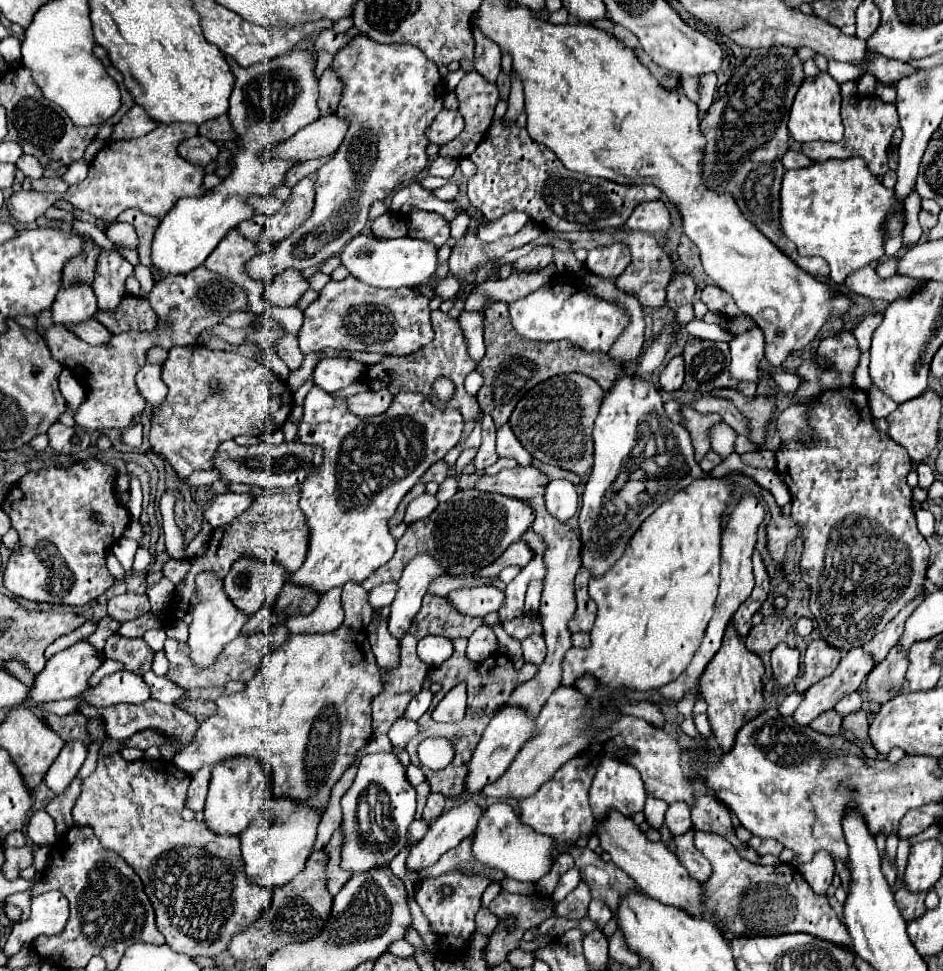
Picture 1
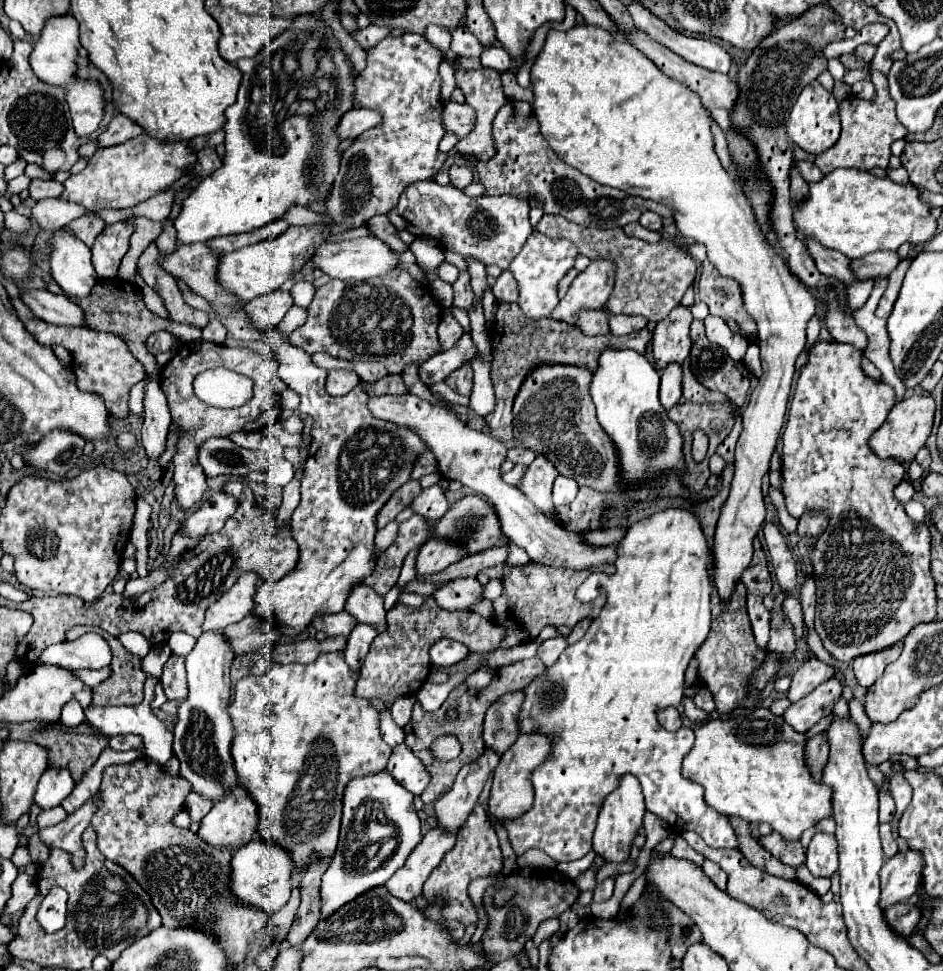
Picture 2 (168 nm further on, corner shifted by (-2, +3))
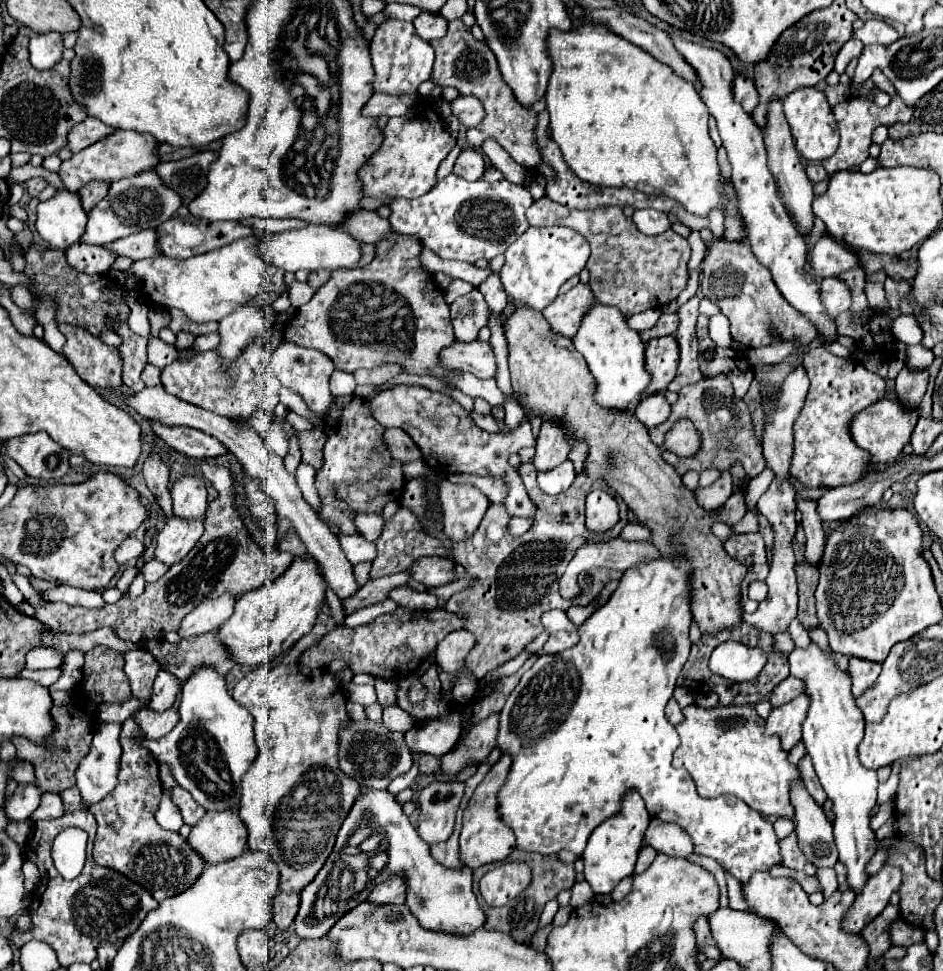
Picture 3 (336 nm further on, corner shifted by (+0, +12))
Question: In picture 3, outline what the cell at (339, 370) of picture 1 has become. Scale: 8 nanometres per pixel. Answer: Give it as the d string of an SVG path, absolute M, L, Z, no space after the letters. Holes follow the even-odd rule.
M339 369L333 371L333 377L329 379L329 385L331 385L331 393L333 397L341 397L341 395L353 395L357 383L353 379L351 373L341 373Z

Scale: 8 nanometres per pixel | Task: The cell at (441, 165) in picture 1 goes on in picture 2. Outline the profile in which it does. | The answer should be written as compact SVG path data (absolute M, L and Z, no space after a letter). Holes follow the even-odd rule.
M451 166L447 172L449 172L451 184L455 188L465 188L473 180L473 172L467 166Z

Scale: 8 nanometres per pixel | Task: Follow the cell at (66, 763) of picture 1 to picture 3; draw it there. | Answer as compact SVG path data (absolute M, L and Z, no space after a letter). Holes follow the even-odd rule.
M35 783L31 785L19 785L11 797L5 799L3 803L3 813L7 821L25 821L31 817L31 813L37 809L41 791L37 789Z

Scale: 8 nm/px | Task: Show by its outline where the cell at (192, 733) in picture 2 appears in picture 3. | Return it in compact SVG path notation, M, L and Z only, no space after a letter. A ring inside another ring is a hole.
M201 669L201 673L195 673L183 685L181 693L181 721L177 729L157 741L145 738L139 741L157 761L169 765L177 785L189 791L197 805L207 811L235 809L241 793L241 777L257 757L257 747L253 741L253 717L229 697L225 679L217 677L213 669ZM219 793L229 793L229 797L221 797Z

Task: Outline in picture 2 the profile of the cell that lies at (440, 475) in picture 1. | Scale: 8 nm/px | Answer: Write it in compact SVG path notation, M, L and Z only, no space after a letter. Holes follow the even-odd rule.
M427 450L427 454L423 454L423 458L419 458L419 466L415 466L415 474L411 474L415 480L419 480L425 474L433 474L437 472L437 458L431 450Z

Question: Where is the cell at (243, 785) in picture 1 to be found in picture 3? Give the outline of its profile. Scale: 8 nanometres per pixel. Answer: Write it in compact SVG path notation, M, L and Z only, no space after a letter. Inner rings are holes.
M221 811L221 813L205 813L205 817L191 829L189 833L189 847L201 855L205 865L217 865L239 857L245 851L245 825L237 817L237 811Z

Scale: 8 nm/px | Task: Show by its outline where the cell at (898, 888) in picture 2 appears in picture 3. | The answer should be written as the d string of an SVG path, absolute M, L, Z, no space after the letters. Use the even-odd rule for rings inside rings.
M881 867L877 875L873 875L861 893L855 897L853 905L847 909L841 927L847 933L861 933L869 921L873 921L889 903L889 897L901 885L901 871L893 867Z

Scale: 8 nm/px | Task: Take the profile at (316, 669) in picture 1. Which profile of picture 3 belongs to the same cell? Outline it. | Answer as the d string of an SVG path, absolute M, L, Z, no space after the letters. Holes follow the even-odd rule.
M261 665L249 671L233 689L233 699L255 717L255 745L259 749L255 765L245 773L239 801L239 817L247 827L249 851L267 853L279 867L279 891L299 893L325 865L333 851L335 837L349 815L361 787L345 777L337 765L337 729L349 721L345 695L329 671L299 673L295 666Z

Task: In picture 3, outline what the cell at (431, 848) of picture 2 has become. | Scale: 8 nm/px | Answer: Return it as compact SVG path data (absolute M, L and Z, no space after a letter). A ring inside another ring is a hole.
M391 877L379 883L367 897L367 903L373 905L403 905L405 903L405 883L401 877Z

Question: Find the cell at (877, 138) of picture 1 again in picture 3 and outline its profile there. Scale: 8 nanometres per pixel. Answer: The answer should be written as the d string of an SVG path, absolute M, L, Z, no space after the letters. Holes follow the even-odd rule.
M875 71L871 79L875 79L875 85L879 89L883 89L885 93L891 95L891 103L881 109L881 107L877 107L871 101L863 101L863 99L857 99L857 97L851 97L847 101L843 101L841 105L837 105L837 109L833 109L833 115L835 115L835 121L837 121L837 127L839 127L839 133L841 133L841 143L839 143L837 153L821 163L829 175L833 175L837 171L845 171L845 169L849 169L853 165L861 165L869 157L867 149L871 145L871 133L875 131L875 127L879 127L879 125L887 125L889 127L893 123L907 123L911 120L913 109L906 105L903 99L897 95L897 91L893 89L891 81L881 71Z

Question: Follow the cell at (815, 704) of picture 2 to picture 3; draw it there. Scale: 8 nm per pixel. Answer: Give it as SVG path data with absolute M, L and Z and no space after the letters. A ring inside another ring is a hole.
M799 695L791 703L777 707L771 711L765 723L765 735L779 735L781 749L791 751L801 741L801 721L805 719L805 709L809 707L809 701L805 701L805 695Z

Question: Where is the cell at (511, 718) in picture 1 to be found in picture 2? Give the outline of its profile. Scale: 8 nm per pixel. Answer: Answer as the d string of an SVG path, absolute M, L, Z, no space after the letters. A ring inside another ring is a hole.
M485 748L485 752L475 762L469 762L459 770L453 788L435 802L437 822L443 828L459 830L463 826L499 760L499 752Z

